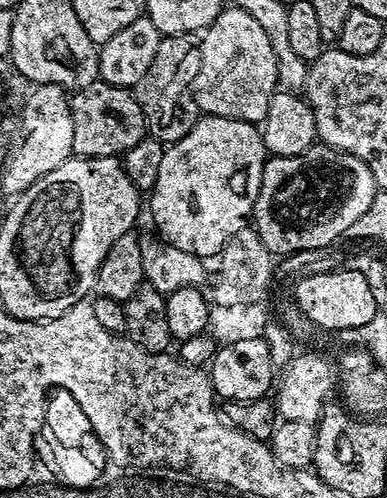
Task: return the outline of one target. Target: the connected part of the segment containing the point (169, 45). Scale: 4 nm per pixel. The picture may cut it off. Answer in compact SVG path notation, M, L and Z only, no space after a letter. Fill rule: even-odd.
M194 31L162 36L157 45L157 53L149 64L149 70L133 89L135 100L141 105L141 113L145 113L147 134L161 140L164 145L181 141L181 137L185 137L185 133L189 133L189 129L193 129L193 125L201 117L195 102L183 103L183 98L186 95L188 98L192 90L201 65L200 42L200 36Z

